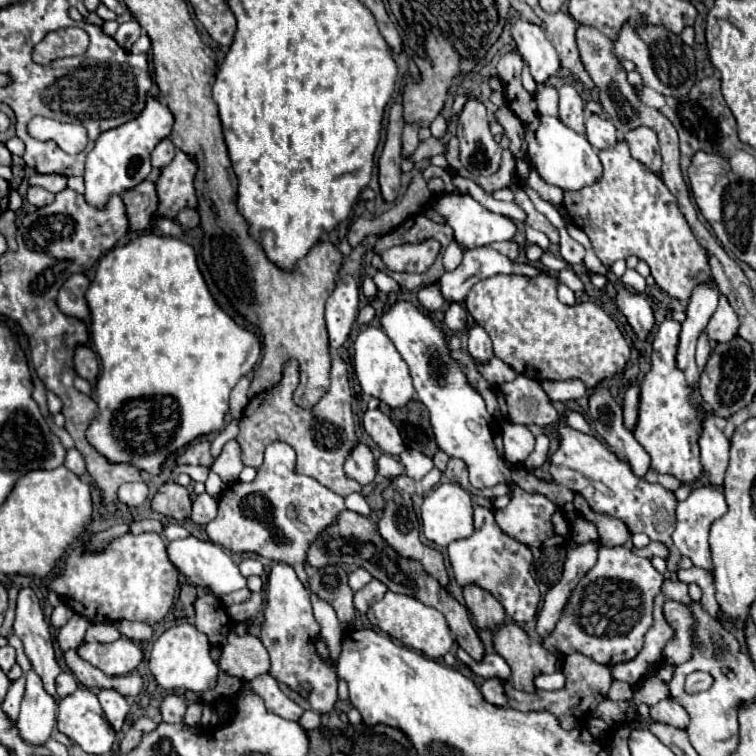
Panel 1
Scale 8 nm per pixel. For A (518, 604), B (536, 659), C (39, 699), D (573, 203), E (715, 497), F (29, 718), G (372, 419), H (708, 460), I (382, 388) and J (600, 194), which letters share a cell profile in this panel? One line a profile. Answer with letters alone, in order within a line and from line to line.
A
B
C F
D J
E
G
H
I

